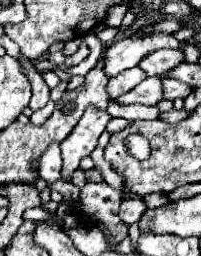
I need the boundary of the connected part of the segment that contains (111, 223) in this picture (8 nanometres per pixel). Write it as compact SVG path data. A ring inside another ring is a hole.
M88 182L80 190L82 212L98 216L106 224L106 228L112 232L112 236L126 236L128 226L118 218L120 196L122 196L122 192L114 190L106 182L100 182L100 184Z

